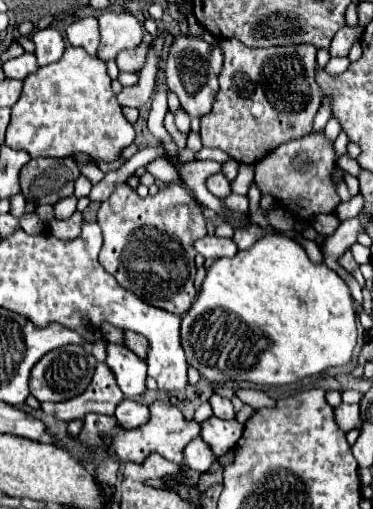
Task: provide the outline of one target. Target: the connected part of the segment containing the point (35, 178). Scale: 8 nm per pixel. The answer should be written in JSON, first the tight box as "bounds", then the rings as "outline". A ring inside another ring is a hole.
{"bounds":[20,158,80,204],"outline":[[[36,158],[30,160],[20,170],[20,186],[22,194],[32,204],[56,204],[58,200],[74,194],[74,182],[78,180],[80,170],[76,160],[72,158]]]}

